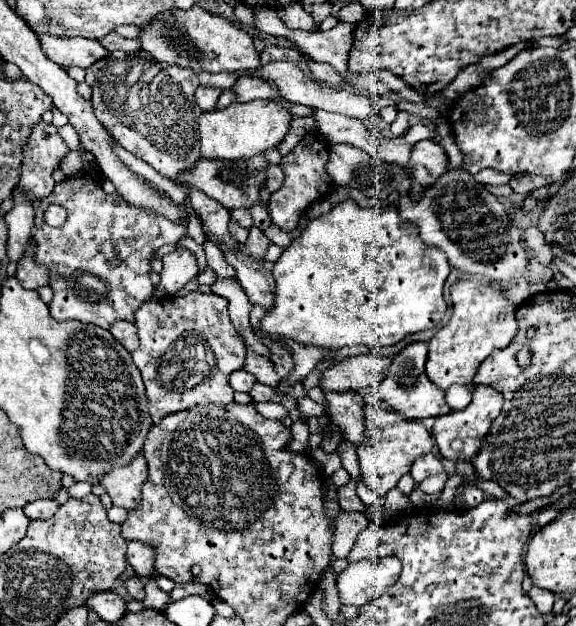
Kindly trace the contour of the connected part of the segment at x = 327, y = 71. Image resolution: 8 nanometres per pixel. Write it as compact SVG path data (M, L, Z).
M307 55L303 57L303 61L309 65L309 69L311 69L311 73L313 73L313 77L317 81L325 81L329 85L341 85L341 83L345 83L345 79L341 75L337 75L331 65L327 65L327 63L315 63Z

